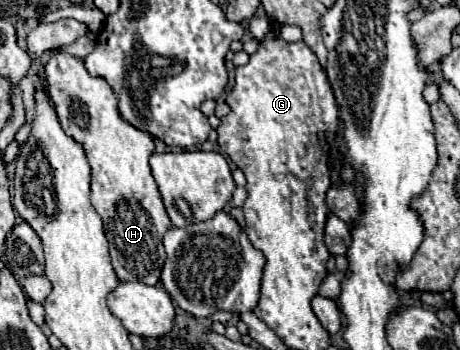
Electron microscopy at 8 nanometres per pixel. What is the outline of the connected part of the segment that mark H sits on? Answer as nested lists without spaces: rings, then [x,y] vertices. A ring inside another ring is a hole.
[[[55,53],[45,67],[45,81],[65,133],[83,145],[93,169],[91,203],[103,219],[117,277],[121,281],[157,285],[165,261],[161,239],[173,225],[149,169],[149,157],[155,151],[153,137],[121,119],[111,87],[105,79],[91,77],[81,59]],[[73,103],[81,103],[83,107],[73,109]]]

